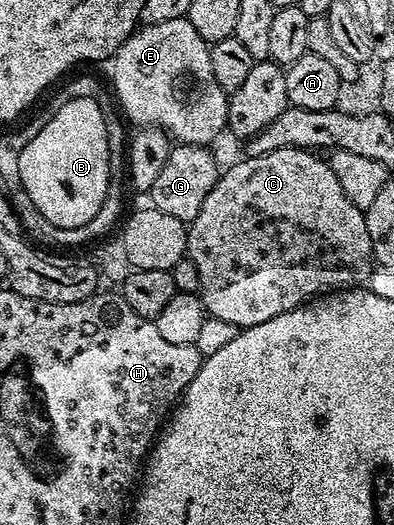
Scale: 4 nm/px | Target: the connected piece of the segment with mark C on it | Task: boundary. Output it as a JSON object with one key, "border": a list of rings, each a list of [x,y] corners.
{"border":[[[305,147],[272,149],[272,153],[242,157],[239,163],[232,164],[227,171],[225,168],[219,174],[212,193],[204,197],[204,205],[200,205],[200,213],[196,213],[196,217],[188,224],[186,233],[186,255],[196,265],[196,273],[200,273],[198,291],[209,318],[228,321],[240,329],[260,325],[264,321],[272,321],[272,317],[280,317],[280,313],[288,313],[302,306],[303,303],[323,293],[358,289],[369,280],[374,254],[372,241],[368,237],[368,225],[363,208],[352,205],[352,201],[348,201],[344,189],[340,189],[340,181],[336,181],[336,173],[332,173],[329,162],[318,155],[321,154]]]}

